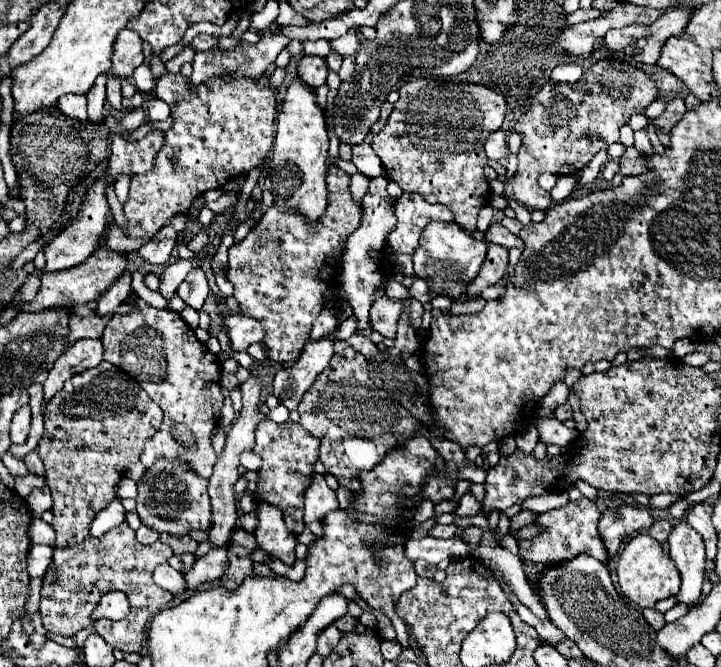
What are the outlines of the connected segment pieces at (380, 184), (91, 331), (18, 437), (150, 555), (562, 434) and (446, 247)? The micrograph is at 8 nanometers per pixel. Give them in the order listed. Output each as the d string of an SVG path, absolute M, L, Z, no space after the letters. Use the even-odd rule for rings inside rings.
M376 177L370 181L368 193L362 197L362 205L364 205L364 215L362 215L362 225L352 233L352 237L346 243L344 255L340 259L340 273L338 273L338 283L340 283L340 295L352 305L354 317L358 321L358 329L366 329L370 327L370 305L384 295L384 287L386 287L386 277L382 275L380 267L372 261L370 251L382 251L386 237L390 235L390 231L396 225L396 215L394 215L394 199L388 197L386 193L386 183L388 179Z
M84 305L84 307L74 307L74 309L72 309L72 313L70 313L68 335L66 335L66 339L64 339L64 351L68 351L68 347L70 347L74 341L82 339L82 337L102 337L102 331L104 331L106 321L108 321L110 317L112 317L112 315L108 315L108 317L98 317L98 315L96 315L96 311L94 311L90 305Z
M30 407L18 409L13 416L10 428L10 439L13 444L22 445L30 433Z
M128 523L114 527L112 531L108 531L102 537L88 537L84 539L84 543L78 543L76 547L56 547L54 549L54 563L48 567L46 575L44 575L44 585L42 585L42 601L40 601L40 615L42 615L42 623L46 627L48 633L56 633L62 637L74 637L78 631L82 629L94 629L98 635L102 635L106 639L106 643L114 649L120 651L142 651L146 647L148 641L148 623L152 617L156 617L160 611L164 611L170 601L174 599L174 595L170 595L168 591L160 589L158 585L154 585L152 581L152 571L160 565L166 563L170 557L174 555L174 551L160 543L160 545L142 545L138 543L134 531L130 529ZM106 591L124 591L130 599L130 615L122 621L92 621L92 609L96 607L98 599L106 593Z
M544 417L536 427L540 433L540 443L544 443L546 447L550 447L550 445L568 447L570 443L574 443L574 439L578 435L576 431L564 427L564 423L560 423L554 417Z
M432 221L424 229L424 233L420 237L420 245L414 253L414 271L420 279L426 279L428 285L434 287L434 291L438 295L458 299L466 293L472 279L476 279L476 275L482 267L482 261L486 257L486 247L488 247L486 241L474 239L470 233L466 233L456 223Z

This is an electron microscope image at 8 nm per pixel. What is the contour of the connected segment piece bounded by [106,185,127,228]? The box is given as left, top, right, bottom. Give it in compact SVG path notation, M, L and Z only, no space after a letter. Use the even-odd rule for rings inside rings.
M108 185L108 187L106 188L106 192L108 195L108 203L111 207L111 213L113 216L113 220L121 228L126 228L127 227L127 221L123 215L121 203L119 202L119 200L117 199L117 196L115 194L114 186Z

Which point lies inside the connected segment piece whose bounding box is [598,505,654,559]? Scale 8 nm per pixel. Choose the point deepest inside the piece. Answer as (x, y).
(616, 524)

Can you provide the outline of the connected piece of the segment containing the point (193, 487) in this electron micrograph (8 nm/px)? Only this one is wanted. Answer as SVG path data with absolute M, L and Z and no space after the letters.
M158 461L142 481L138 481L138 515L144 525L156 531L168 531L174 535L186 535L190 529L210 529L210 499L206 491L206 479L188 471L182 463Z

